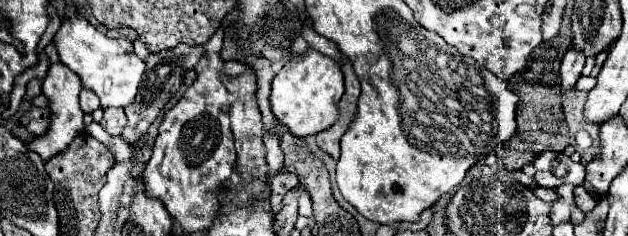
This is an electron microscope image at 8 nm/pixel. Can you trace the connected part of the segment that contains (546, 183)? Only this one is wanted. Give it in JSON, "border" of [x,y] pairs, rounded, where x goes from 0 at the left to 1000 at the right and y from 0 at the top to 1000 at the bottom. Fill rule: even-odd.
{"border":[[[865,640],[852,674],[852,767],[861,792],[881,801],[896,775],[925,784],[932,758],[932,708],[925,691],[912,691],[896,644]]]}

